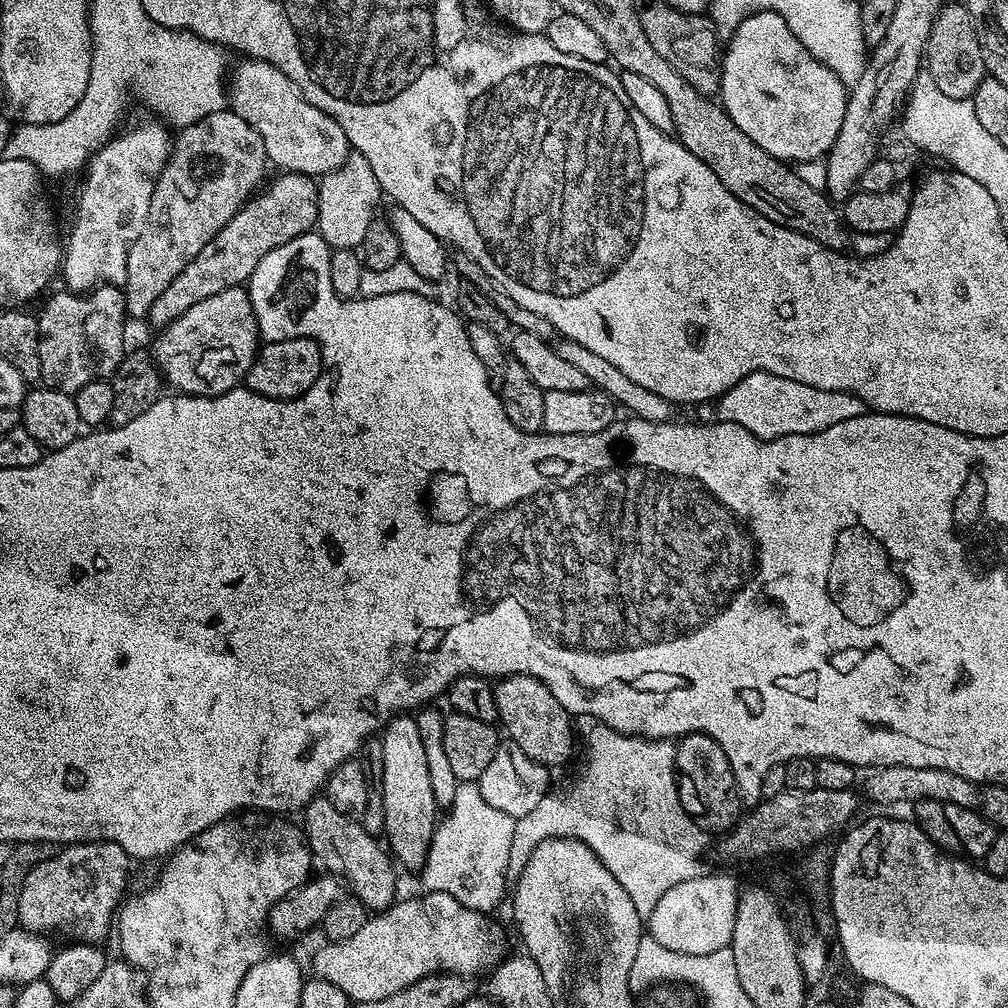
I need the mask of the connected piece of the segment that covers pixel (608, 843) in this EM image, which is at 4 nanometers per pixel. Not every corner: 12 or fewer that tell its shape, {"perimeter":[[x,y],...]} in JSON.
{"perimeter":[[597,723],[513,862],[580,840],[647,914],[701,875],[676,744]]}

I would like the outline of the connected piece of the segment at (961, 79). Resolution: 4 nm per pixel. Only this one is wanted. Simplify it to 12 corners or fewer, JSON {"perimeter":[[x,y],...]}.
{"perimeter":[[963,3],[934,18],[926,71],[967,100],[985,80],[984,51]]}

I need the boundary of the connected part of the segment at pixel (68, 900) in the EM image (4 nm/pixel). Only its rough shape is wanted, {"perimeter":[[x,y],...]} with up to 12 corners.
{"perimeter":[[61,847],[22,882],[18,924],[104,942],[130,857]]}

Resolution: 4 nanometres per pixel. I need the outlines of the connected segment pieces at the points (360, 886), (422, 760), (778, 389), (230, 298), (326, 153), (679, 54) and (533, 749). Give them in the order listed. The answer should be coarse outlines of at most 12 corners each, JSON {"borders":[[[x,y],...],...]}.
{"borders":[[[324,794],[303,808],[308,849],[369,913],[396,903],[393,857]],[[415,715],[383,725],[384,836],[423,869],[438,809]],[[755,372],[716,416],[760,440],[863,416],[855,392]],[[247,287],[194,302],[159,333],[163,379],[223,396],[262,337]],[[270,62],[230,72],[230,108],[269,161],[321,178],[350,154],[342,126]],[[640,8],[654,50],[694,90],[722,87],[722,44],[707,15]],[[533,676],[497,679],[499,727],[526,758],[571,758],[573,717]]]}

